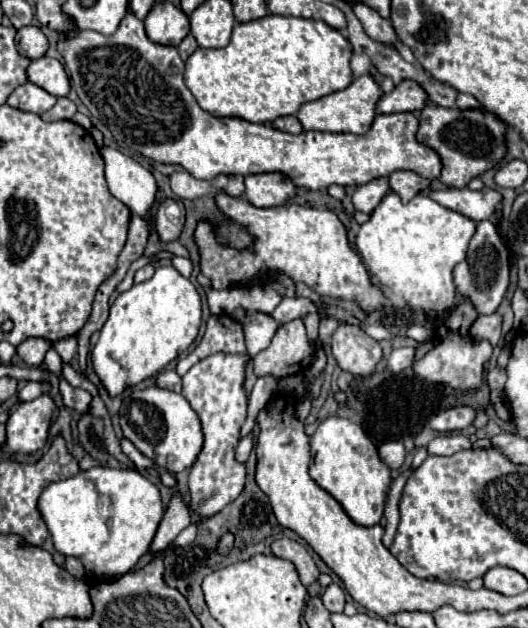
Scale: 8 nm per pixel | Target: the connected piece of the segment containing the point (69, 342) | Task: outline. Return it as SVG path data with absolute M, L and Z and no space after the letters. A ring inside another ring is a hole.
M75 337L71 339L61 339L59 343L55 343L55 349L59 353L59 357L64 363L69 363L77 353L78 342Z

